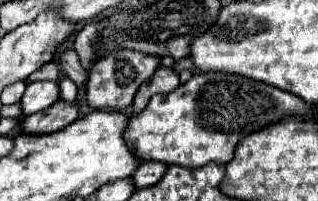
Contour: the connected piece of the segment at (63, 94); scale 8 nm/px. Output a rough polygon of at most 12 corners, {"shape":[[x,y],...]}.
{"shape":[[68,77],[60,79],[60,99],[76,101],[78,87]]}

